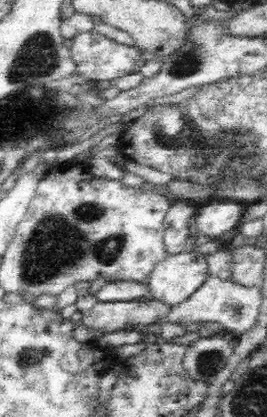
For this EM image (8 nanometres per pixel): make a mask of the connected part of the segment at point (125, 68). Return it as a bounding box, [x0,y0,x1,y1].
[63,28,142,81]

